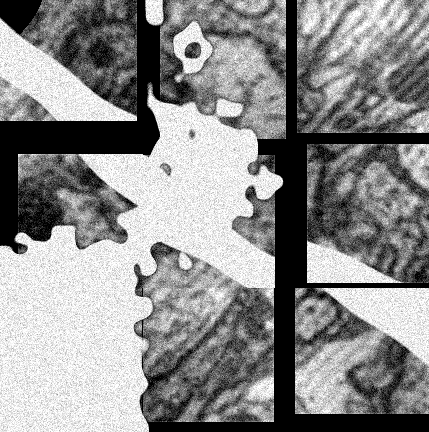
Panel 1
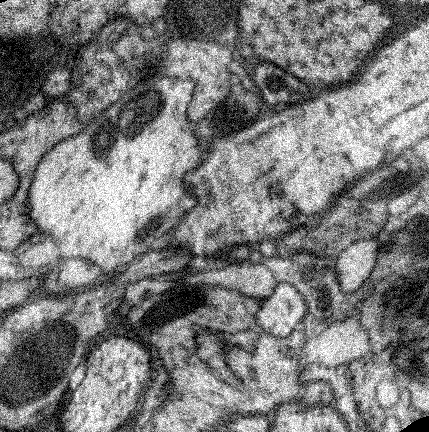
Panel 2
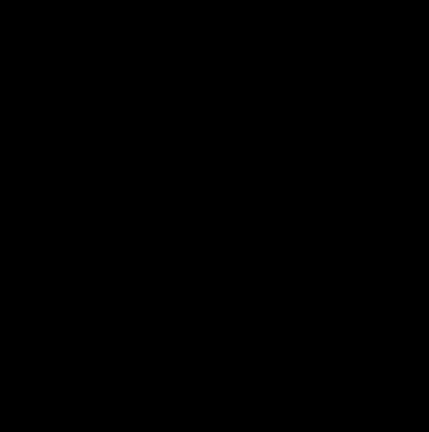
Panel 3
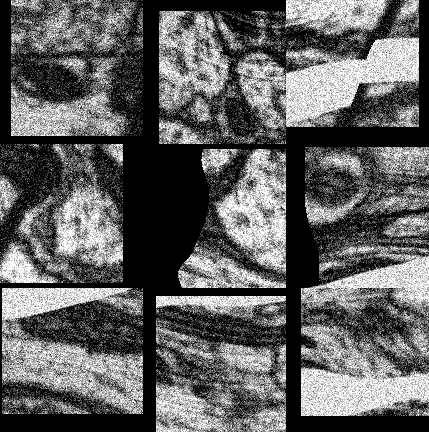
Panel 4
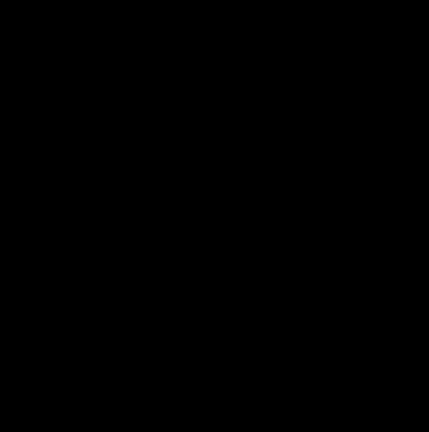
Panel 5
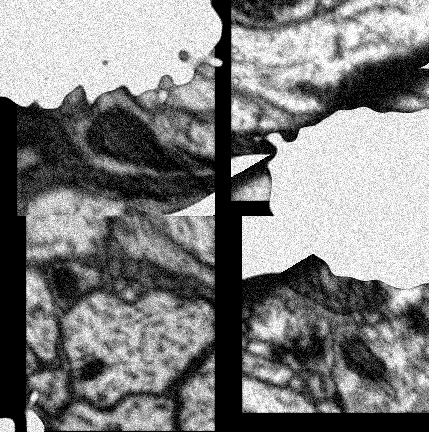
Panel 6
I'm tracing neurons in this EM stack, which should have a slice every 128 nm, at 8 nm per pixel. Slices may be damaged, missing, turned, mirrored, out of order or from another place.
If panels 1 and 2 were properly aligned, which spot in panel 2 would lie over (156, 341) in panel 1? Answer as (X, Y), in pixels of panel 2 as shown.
(324, 176)

